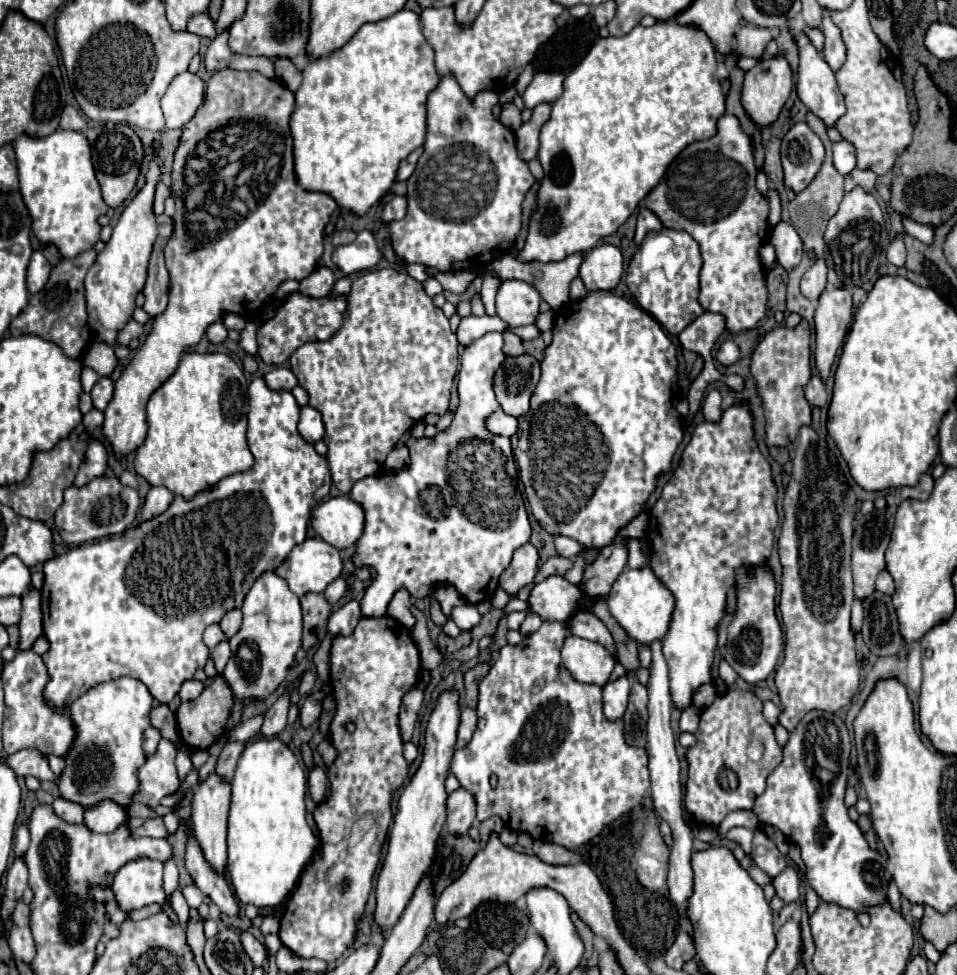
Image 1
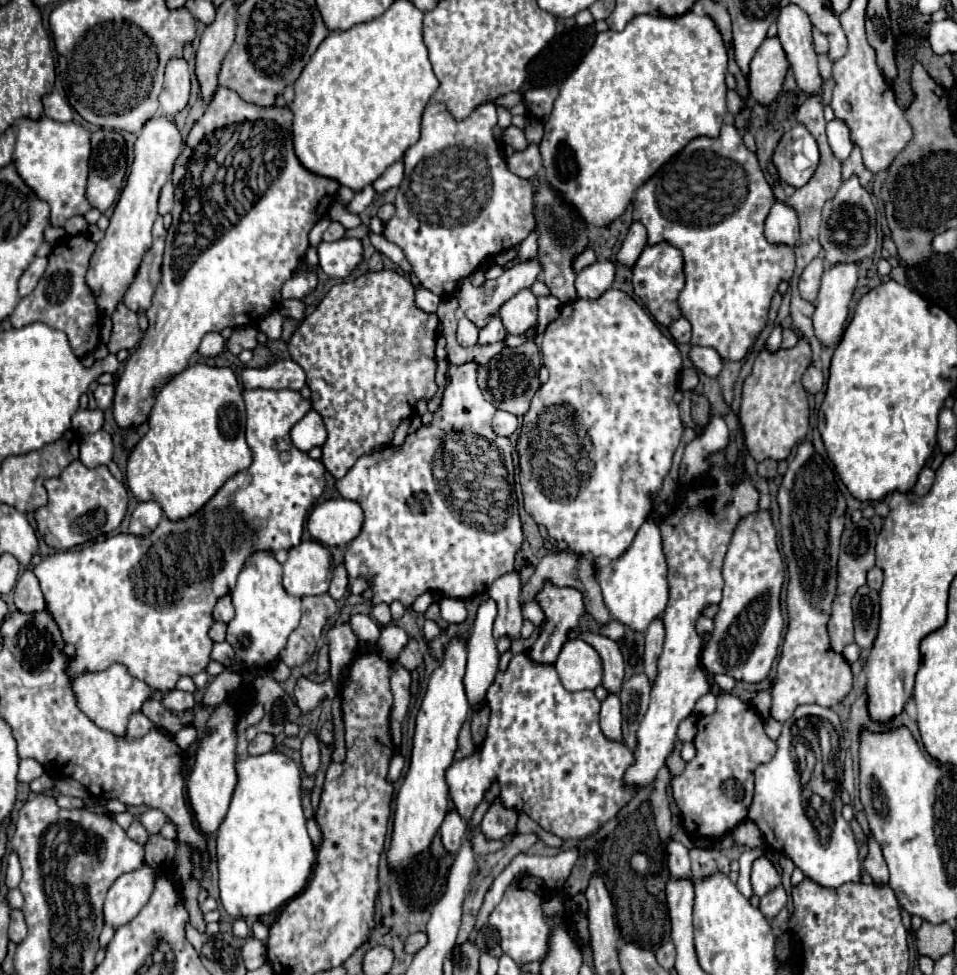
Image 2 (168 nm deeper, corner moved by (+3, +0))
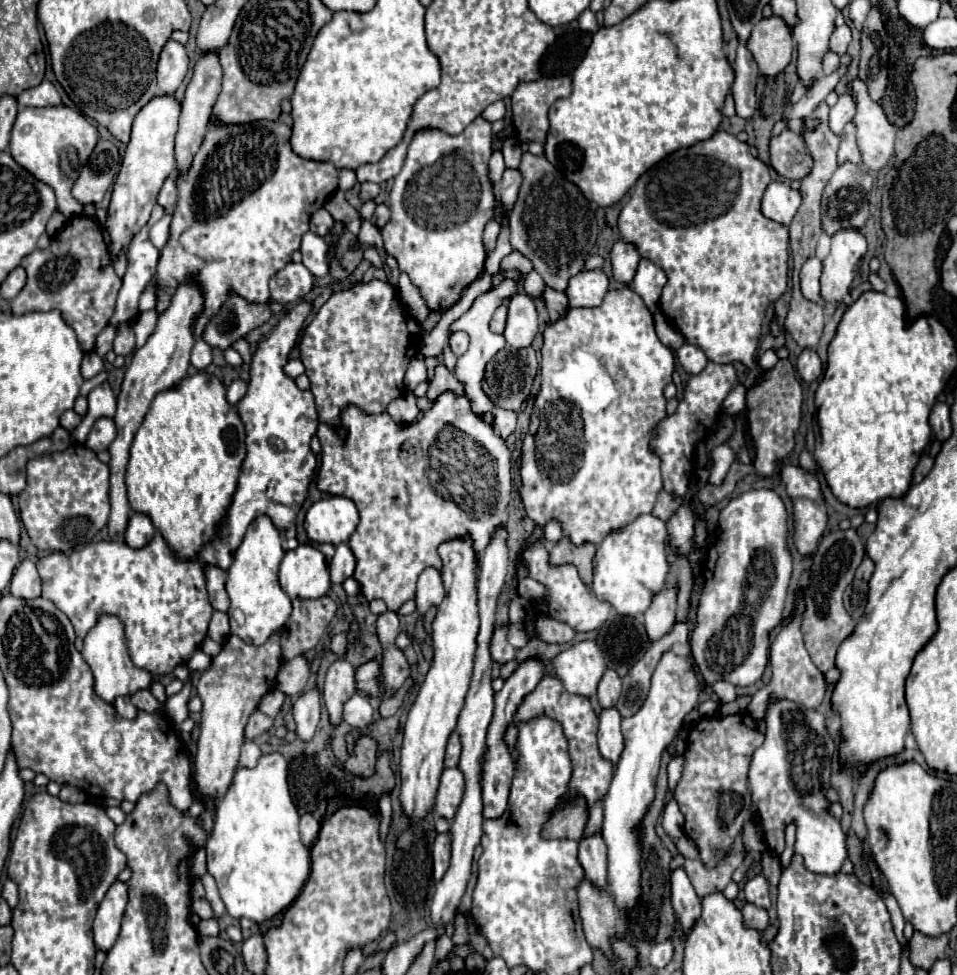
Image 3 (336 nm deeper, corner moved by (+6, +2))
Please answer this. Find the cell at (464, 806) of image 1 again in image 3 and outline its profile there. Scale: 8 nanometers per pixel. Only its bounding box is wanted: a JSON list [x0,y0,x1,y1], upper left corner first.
[432,835,450,881]

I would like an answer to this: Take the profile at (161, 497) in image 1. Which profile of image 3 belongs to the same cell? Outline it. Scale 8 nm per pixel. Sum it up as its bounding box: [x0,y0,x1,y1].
[124,513,156,549]

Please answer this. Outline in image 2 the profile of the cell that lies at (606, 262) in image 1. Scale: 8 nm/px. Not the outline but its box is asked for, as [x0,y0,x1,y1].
[575,259,615,299]

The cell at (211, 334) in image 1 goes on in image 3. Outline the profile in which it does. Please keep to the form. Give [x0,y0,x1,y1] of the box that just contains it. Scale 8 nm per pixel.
[190,339,212,371]

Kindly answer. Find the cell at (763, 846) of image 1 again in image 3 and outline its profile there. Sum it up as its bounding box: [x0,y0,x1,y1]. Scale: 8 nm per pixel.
[744,875,770,909]

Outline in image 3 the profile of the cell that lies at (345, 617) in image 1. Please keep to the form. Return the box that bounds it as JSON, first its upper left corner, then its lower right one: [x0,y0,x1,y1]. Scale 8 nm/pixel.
[322,659,356,727]

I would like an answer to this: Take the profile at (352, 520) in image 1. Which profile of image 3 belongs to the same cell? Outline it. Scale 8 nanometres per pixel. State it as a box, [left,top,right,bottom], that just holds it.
[304,497,358,543]

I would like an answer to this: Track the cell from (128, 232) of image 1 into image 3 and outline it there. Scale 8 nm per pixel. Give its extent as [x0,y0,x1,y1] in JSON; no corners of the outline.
[104,95,180,257]

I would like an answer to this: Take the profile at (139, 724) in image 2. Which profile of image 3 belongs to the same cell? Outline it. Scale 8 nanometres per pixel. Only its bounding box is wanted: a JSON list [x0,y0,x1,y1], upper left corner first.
[114,697,138,719]

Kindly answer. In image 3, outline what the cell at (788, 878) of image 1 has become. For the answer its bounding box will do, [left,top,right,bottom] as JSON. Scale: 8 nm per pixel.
[742,903,768,931]

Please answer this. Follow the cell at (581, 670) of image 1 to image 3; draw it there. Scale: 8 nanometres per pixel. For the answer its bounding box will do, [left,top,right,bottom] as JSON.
[552,641,606,695]

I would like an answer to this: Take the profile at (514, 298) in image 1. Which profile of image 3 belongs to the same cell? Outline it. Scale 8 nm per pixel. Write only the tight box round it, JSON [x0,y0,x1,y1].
[504,293,538,349]

